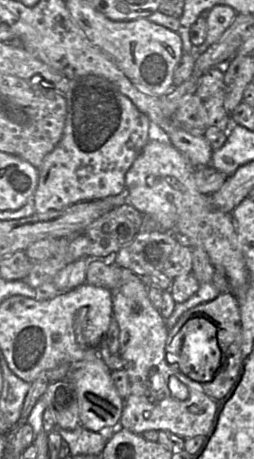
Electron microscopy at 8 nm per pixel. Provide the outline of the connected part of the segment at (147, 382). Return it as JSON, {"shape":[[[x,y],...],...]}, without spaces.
{"shape":[[[131,270],[121,271],[122,285],[112,291],[112,310],[117,308],[117,299],[124,298],[127,305],[133,306],[136,319],[141,319],[149,342],[140,343],[139,354],[123,353],[120,358],[128,375],[130,394],[124,400],[120,427],[136,434],[148,430],[170,431],[183,439],[195,436],[205,436],[204,442],[209,442],[216,426],[212,427],[218,400],[208,397],[202,384],[184,375],[177,365],[168,363],[166,359],[166,342],[169,329],[166,320],[159,310],[153,307],[148,298],[147,289],[142,278]]]}

